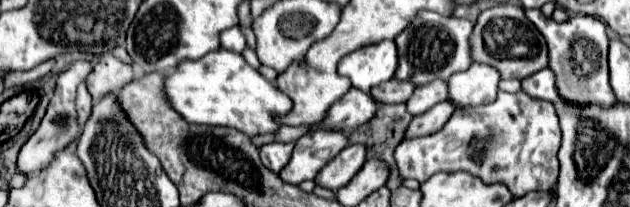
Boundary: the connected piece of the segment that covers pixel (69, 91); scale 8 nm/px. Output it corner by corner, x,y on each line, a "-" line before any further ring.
76,60
72,62
72,66
68,70
64,70
58,80
56,80
56,92
54,98
38,126
38,130
26,140
26,144
20,148
18,154
18,162
16,168
20,174
24,176
32,176
38,174
40,170
48,168
48,164
52,162
52,158
56,156
56,150
64,150
64,146
68,146
68,142
74,142
80,134
80,124
78,124
78,112
76,112
76,86
86,80
86,76
92,72
92,62
88,60

